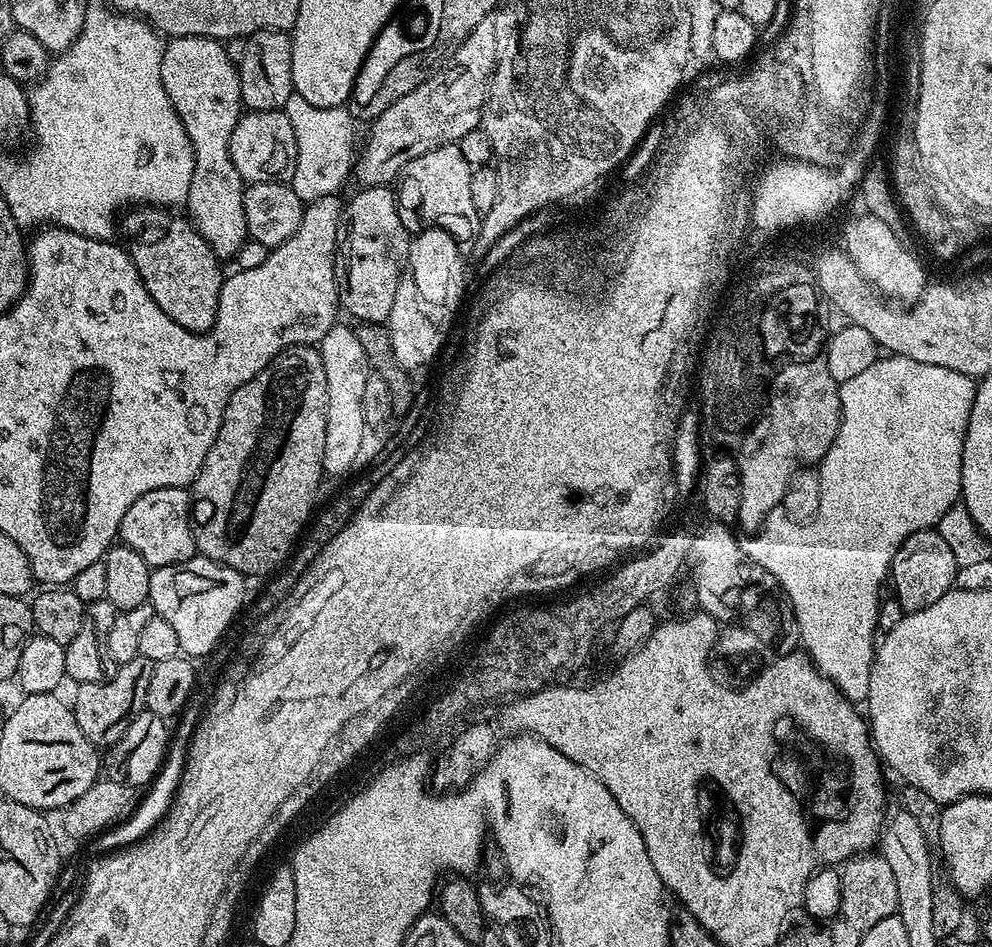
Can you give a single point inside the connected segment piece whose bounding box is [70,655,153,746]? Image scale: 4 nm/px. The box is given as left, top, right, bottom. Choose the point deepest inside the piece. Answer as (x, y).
(103, 711)

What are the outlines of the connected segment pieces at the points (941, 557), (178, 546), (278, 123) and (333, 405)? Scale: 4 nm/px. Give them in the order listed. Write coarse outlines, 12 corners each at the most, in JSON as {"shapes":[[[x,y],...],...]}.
{"shapes":[[[936,528],[902,542],[890,573],[905,613],[934,606],[956,583]],[[188,488],[142,494],[119,539],[149,569],[197,555]],[[282,110],[245,111],[230,158],[248,184],[291,181],[294,126]],[[356,328],[318,345],[326,370],[324,471],[352,468],[364,444],[370,371]]]}

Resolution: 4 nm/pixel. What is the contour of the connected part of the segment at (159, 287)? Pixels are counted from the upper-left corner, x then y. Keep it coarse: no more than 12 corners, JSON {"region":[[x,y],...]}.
{"region":[[156,210],[130,255],[162,314],[209,332],[226,279],[183,215]]}

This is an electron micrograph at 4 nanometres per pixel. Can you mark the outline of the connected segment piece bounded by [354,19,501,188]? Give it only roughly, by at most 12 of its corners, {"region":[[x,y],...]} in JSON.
{"region":[[491,19],[371,121],[360,188],[481,127],[501,37]]}

